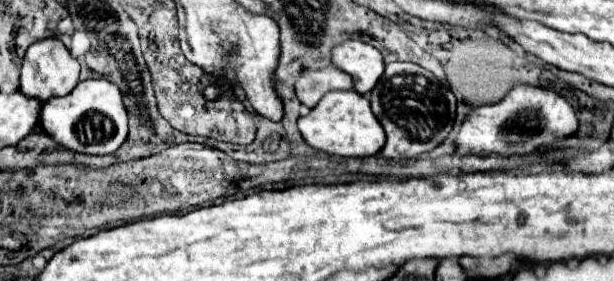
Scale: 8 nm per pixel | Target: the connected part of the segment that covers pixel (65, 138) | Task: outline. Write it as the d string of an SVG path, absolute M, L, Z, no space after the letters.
M107 79L81 81L69 95L49 99L41 109L39 123L59 145L77 153L115 153L127 139L127 111L123 107L123 97L119 87Z

